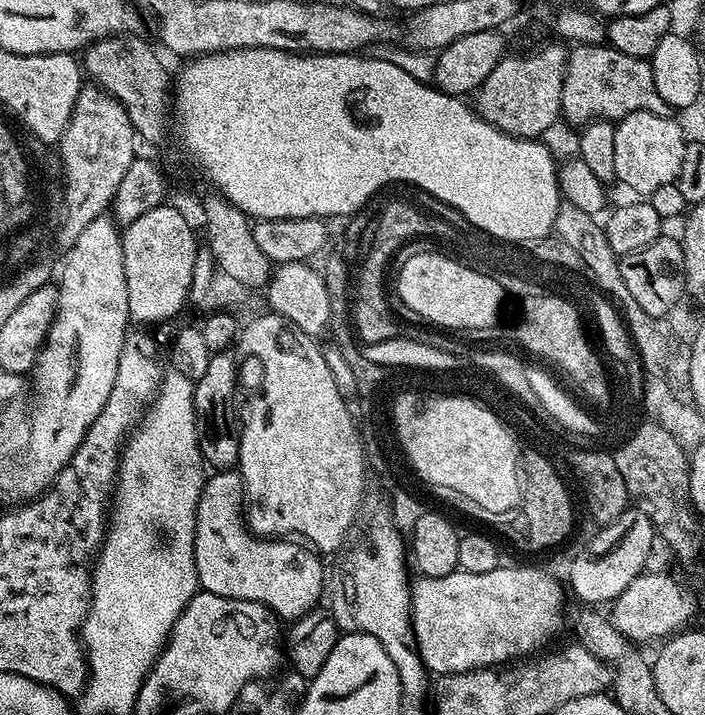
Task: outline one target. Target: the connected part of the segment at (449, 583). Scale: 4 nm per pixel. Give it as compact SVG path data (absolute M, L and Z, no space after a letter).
M501 566L490 570L490 574L457 570L442 578L420 576L417 581L417 584L415 581L411 585L412 629L416 632L416 649L420 651L424 667L437 677L519 661L543 649L543 644L566 624L565 585L561 581L560 585L550 573L540 568Z

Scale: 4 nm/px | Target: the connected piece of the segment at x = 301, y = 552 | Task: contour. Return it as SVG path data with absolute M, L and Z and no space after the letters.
M216 470L205 479L204 489L200 495L198 502L198 510L196 511L196 533L194 534L194 566L198 570L198 578L200 579L200 588L210 594L218 594L222 598L238 598L239 600L249 600L250 602L262 602L276 613L277 617L284 622L295 622L301 616L313 611L317 607L316 604L320 600L320 595L326 592L326 572L324 576L324 568L320 565L321 557L317 555L311 547L305 546L303 543L297 542L292 538L261 538L248 527L246 523L246 497L244 494L244 483L240 481L240 473L236 470Z

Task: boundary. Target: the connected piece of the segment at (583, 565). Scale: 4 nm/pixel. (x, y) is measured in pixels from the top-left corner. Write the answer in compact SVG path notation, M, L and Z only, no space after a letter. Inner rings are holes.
M623 512L616 520L603 525L596 537L583 545L584 552L573 558L572 565L568 568L568 580L566 579L571 595L573 592L580 599L577 601L584 606L604 606L600 604L615 602L622 590L626 590L626 586L630 586L630 582L634 582L634 578L641 576L649 567L652 543L657 543L657 540L656 529L644 512Z

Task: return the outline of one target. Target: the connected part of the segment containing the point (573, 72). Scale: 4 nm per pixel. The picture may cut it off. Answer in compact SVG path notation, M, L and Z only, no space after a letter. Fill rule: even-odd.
M607 43L582 44L569 51L560 110L563 119L572 126L583 126L591 120L618 122L635 112L649 112L659 116L672 116L674 112L654 86L651 63L630 58L630 54L622 54Z

